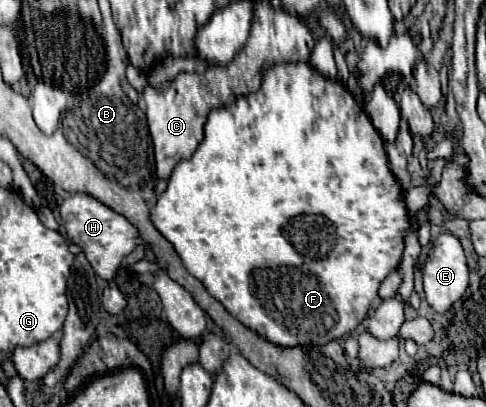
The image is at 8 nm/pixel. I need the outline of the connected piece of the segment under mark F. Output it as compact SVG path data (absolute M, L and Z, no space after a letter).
M274 64L264 76L256 92L240 96L234 104L218 110L210 110L204 124L204 140L190 160L180 162L164 190L152 208L152 224L156 230L172 242L186 270L198 278L206 290L246 328L258 332L264 340L278 344L282 348L308 346L308 344L328 344L348 332L352 332L370 310L372 300L378 296L378 288L384 278L396 270L402 260L404 234L410 226L408 210L402 198L402 188L388 168L388 158L384 152L384 142L374 130L370 118L366 116L362 104L356 102L352 92L330 78L324 78L310 64Z

